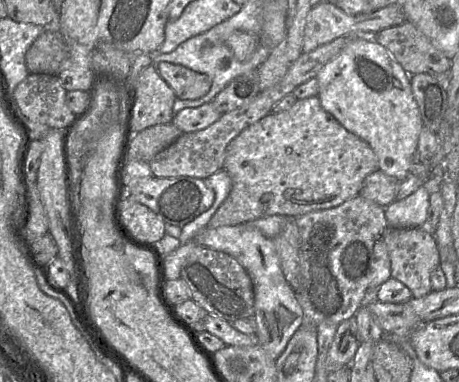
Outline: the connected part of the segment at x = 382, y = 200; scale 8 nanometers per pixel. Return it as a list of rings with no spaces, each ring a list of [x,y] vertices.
[[[377,170],[365,178],[359,195],[386,207],[396,201],[400,182],[395,177]]]

